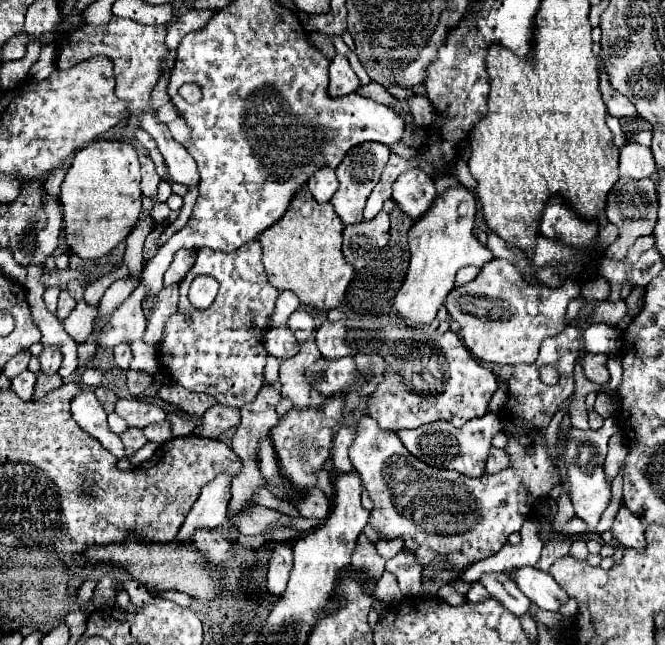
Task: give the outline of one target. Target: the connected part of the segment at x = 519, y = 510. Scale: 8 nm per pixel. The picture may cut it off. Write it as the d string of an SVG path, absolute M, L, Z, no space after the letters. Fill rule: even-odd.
M567 325L559 335L547 337L541 345L539 357L531 365L515 365L513 377L509 379L509 399L501 411L501 421L507 433L507 455L509 455L509 467L495 473L495 475L481 475L481 477L465 477L463 473L449 471L449 469L437 469L431 467L417 457L413 457L393 431L383 431L369 415L361 415L357 419L357 437L355 443L349 449L351 463L355 471L361 475L363 487L373 499L373 511L369 517L369 525L383 537L383 539L395 539L401 537L405 543L405 549L411 551L423 567L429 565L445 565L447 571L459 573L461 577L469 565L475 561L487 559L495 555L505 543L511 533L519 533L525 519L535 517L539 511L539 503L549 497L551 489L561 483L559 469L549 455L545 447L545 429L549 421L559 411L561 403L569 399L575 391L573 383L573 367L583 349L581 343L581 331L575 325ZM553 365L561 373L561 381L553 387L539 381L539 367Z

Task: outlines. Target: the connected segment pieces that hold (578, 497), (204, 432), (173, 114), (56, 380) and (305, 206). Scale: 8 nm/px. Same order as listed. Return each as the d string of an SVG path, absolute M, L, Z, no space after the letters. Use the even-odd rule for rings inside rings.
M609 417L605 419L601 429L569 429L569 441L567 441L567 453L565 453L565 463L567 463L567 473L569 473L569 483L571 483L571 499L573 499L573 507L575 507L575 515L579 519L583 519L589 529L593 529L603 511L609 507L613 493L611 493L611 483L605 477L603 471L603 463L605 463L605 455L607 455L607 441L613 433L619 431L617 419Z
M213 405L203 415L201 423L195 427L195 435L199 437L221 437L225 431L239 425L239 409L227 409L225 405Z
M171 103L159 107L159 115L157 115L157 121L159 121L159 123L169 123L169 121L173 121L173 119L177 119L177 117L179 117L179 113L177 113L177 109L175 109Z
M37 375L37 377L39 377L39 379L37 379L37 387L35 387L33 399L41 399L43 395L47 395L47 393L51 393L53 389L59 389L59 387L63 385L63 381L61 381L59 375L55 375L55 377L41 377L41 375Z
M303 187L293 197L283 219L279 219L259 237L263 243L263 265L269 283L279 291L293 291L301 305L319 311L331 311L339 307L355 273L353 265L347 263L341 253L343 227L345 225L339 221L333 205L319 205Z

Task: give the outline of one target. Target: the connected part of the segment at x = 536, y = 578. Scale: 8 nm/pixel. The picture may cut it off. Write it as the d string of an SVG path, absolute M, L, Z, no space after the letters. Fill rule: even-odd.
M521 567L515 575L517 587L533 601L539 609L559 611L559 607L569 599L569 595L557 585L557 581L535 567Z

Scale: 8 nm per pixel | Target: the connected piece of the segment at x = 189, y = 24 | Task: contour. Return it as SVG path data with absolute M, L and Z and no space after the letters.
M189 9L187 13L183 13L181 17L173 19L167 27L167 39L165 39L165 47L169 51L175 51L177 45L181 43L181 39L187 35L187 33L193 33L201 27L207 25L207 21L213 17L215 11L197 11L197 9Z

